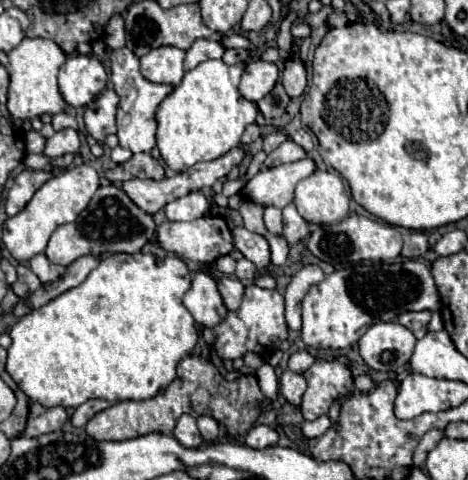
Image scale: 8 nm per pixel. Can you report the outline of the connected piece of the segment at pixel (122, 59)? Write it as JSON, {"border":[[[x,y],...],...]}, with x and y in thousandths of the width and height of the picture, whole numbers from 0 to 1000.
{"border":[[[246,102],[237,110],[237,169],[241,185],[259,202],[254,231],[250,231],[250,285],[254,302],[280,310],[284,319],[323,315],[331,306],[331,277],[335,277],[335,223],[344,210],[370,190],[370,177],[335,177],[314,169],[297,148],[297,123],[271,102]]]}

